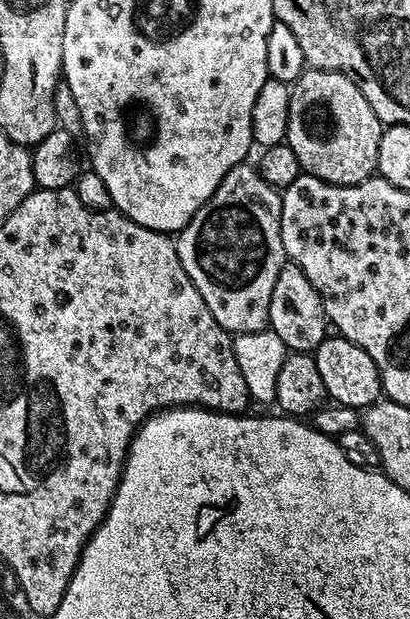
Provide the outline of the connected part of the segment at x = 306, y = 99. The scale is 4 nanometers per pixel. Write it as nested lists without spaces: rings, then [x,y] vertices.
[[[307,67],[291,85],[289,127],[285,143],[291,148],[293,155],[297,155],[297,163],[304,174],[327,181],[331,185],[356,185],[376,176],[384,128],[373,107],[369,107],[365,95],[361,95],[361,91],[357,91],[355,84],[345,75]]]

